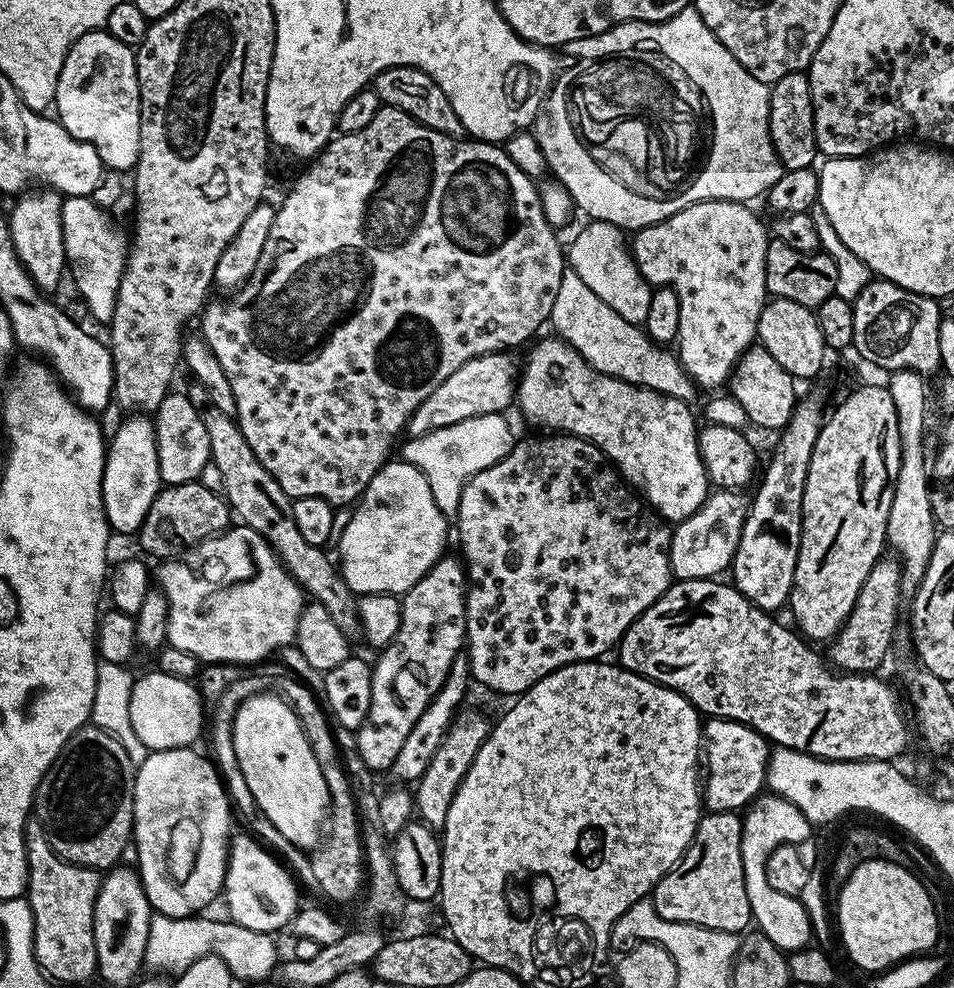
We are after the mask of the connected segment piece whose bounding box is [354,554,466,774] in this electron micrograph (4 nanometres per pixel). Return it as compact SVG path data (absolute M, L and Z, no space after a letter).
M445 554L409 592L404 593L400 602L400 629L386 647L379 649L377 660L372 664L372 689L370 708L364 725L355 729L356 746L362 762L373 773L391 769L398 750L406 743L406 737L414 728L414 722L422 716L434 694L444 685L450 666L461 655L466 644L466 569L459 555Z

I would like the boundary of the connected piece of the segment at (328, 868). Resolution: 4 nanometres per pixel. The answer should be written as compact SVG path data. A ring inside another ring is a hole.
M278 660L260 661L253 667L252 672L258 676L274 676L281 678L281 693L285 696L303 727L303 732L310 742L311 749L318 761L326 780L329 796L329 818L326 835L319 848L311 851L308 867L311 870L313 883L319 887L323 894L332 900L346 902L361 893L364 885L363 875L363 848L360 845L359 821L353 793L350 789L349 777L341 762L337 745L328 721L327 713L321 705L314 702L313 696L300 681L289 674L289 670ZM328 723L328 724L327 724Z

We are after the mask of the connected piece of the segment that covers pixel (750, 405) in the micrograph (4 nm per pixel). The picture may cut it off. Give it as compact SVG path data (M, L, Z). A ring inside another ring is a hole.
M753 346L744 351L726 385L730 395L746 410L749 425L757 424L760 428L776 428L775 430L782 430L788 425L788 419L798 403L796 387L798 384L794 377L782 370L781 364L774 359L774 354L762 346Z

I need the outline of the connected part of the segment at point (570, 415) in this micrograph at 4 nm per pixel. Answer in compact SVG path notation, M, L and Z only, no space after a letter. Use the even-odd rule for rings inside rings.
M537 339L527 349L528 361L525 364L523 361L518 372L516 400L525 418L532 424L545 424L548 427L545 429L591 440L608 455L625 481L633 489L639 490L643 499L665 520L679 522L690 518L694 510L703 506L710 491L710 481L704 456L700 453L698 423L688 409L691 408L689 401L663 396L653 388L640 388L636 384L602 374L594 370L594 366L584 361L582 354L578 354L578 350L574 350L564 340L551 339Z

